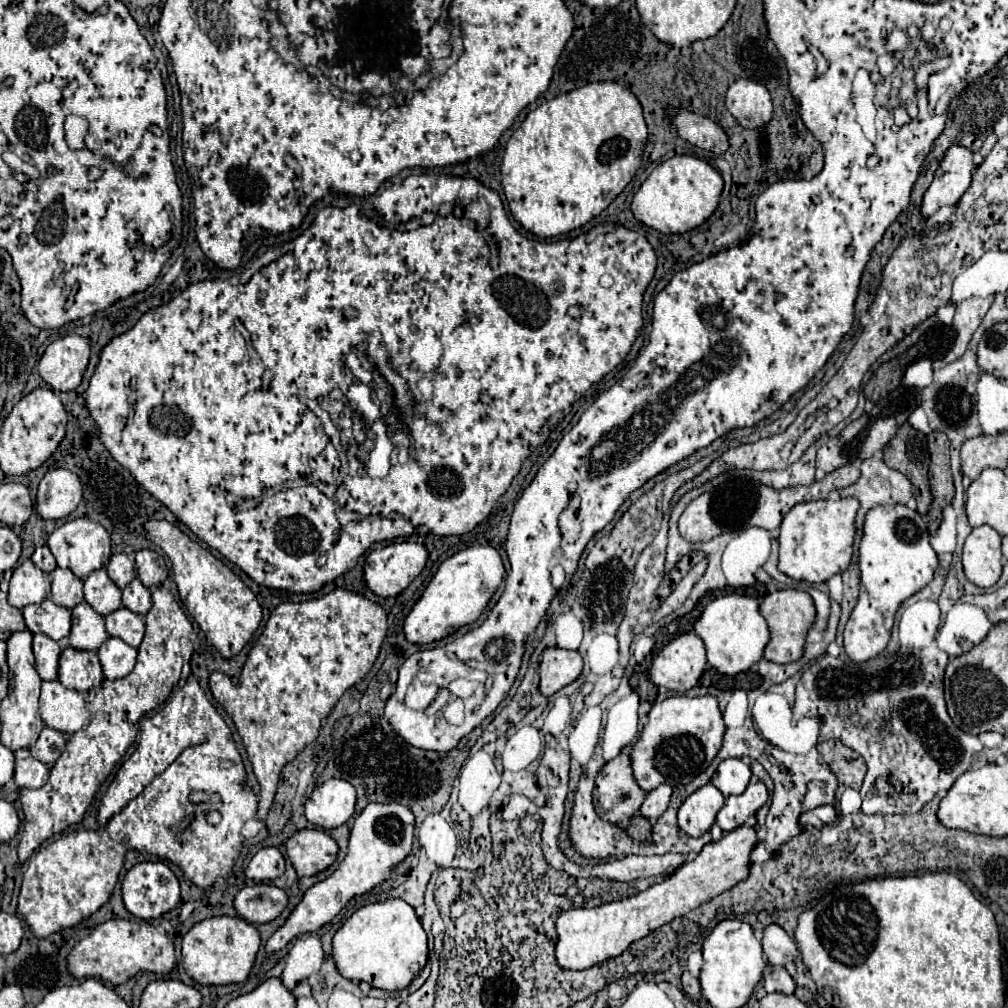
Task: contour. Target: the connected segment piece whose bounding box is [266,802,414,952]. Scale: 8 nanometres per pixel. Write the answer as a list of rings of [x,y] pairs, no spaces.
[[[370,802],[354,822],[350,830],[348,850],[340,866],[322,882],[310,886],[300,900],[300,904],[292,910],[288,920],[282,928],[278,928],[266,942],[266,952],[276,952],[284,948],[292,938],[302,936],[306,932],[316,932],[324,924],[328,924],[346,904],[350,898],[368,892],[376,884],[384,882],[390,874],[390,868],[400,864],[412,850],[412,836],[414,836],[414,814],[410,808],[398,802],[376,804]]]

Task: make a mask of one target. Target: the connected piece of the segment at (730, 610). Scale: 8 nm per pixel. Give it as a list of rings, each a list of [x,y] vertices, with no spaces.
[[[738,593],[726,594],[714,598],[694,624],[694,632],[704,640],[708,662],[728,676],[746,672],[764,656],[764,646],[770,640],[770,632],[764,616],[759,610],[760,599]]]

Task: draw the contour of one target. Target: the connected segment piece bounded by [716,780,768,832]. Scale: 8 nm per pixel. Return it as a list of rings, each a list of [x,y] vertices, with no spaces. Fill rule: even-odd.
[[[752,780],[742,794],[726,798],[724,806],[720,808],[720,812],[716,816],[716,824],[724,832],[732,832],[738,826],[742,826],[746,822],[746,818],[754,816],[758,812],[758,808],[762,808],[766,804],[766,800],[768,800],[768,790],[766,790],[764,782]]]

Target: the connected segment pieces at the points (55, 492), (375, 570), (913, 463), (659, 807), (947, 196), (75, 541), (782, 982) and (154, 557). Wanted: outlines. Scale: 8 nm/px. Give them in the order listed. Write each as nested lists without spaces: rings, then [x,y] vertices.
[[[56,468],[42,478],[36,494],[36,510],[44,520],[68,516],[76,510],[80,502],[82,482],[74,472],[66,468]]]
[[[394,542],[368,554],[364,582],[380,598],[398,596],[424,568],[428,552],[418,542]]]
[[[908,422],[898,428],[898,434],[884,448],[886,466],[902,472],[914,486],[914,498],[918,502],[918,514],[926,514],[932,502],[932,494],[928,488],[928,448],[926,436],[914,430]]]
[[[660,784],[658,788],[654,788],[652,792],[646,794],[644,804],[640,806],[640,814],[650,822],[656,822],[656,818],[660,818],[666,812],[670,794],[672,794],[672,788],[668,784]]]
[[[950,146],[940,160],[930,188],[922,200],[922,218],[928,220],[940,206],[956,204],[972,184],[974,152],[966,146]]]
[[[78,518],[72,522],[66,522],[64,526],[56,528],[48,538],[48,548],[52,550],[56,562],[60,568],[72,570],[78,578],[86,578],[90,572],[102,568],[108,564],[112,552],[110,552],[110,536],[102,524],[96,524],[88,518]]]
[[[776,966],[772,970],[772,974],[764,980],[764,990],[766,992],[784,992],[784,994],[792,994],[796,988],[790,972],[784,966]]]
[[[138,550],[136,552],[136,572],[140,582],[150,588],[156,584],[162,584],[168,578],[168,568],[164,558],[154,550]]]

